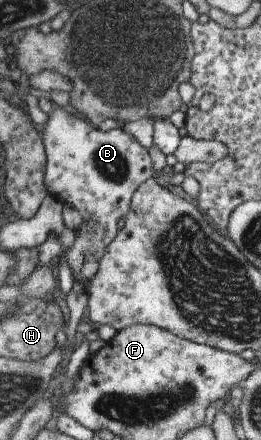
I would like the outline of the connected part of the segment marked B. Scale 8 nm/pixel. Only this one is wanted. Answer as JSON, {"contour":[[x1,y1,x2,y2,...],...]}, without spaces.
{"contour":[[70,108,53,109,48,113,48,119,42,130,48,166,45,175,45,184,48,191,78,210,83,216,83,222,76,230,76,241,73,248,68,251,68,261,76,274,76,279,87,286,91,283,97,271,100,270,101,259,107,251,105,244,109,244,111,238,115,238,117,220,124,218,131,206,131,194,135,194,141,184,147,182,151,172,151,160,147,156,147,150,143,145,123,131,121,127,112,126,104,131,93,125,85,118,75,117,74,111]]}

